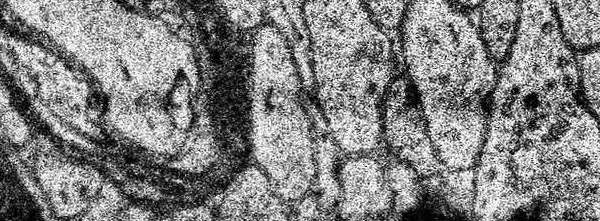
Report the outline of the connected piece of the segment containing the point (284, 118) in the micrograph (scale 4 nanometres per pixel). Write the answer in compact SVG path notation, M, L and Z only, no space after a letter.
M265 21L250 32L249 39L252 93L251 110L245 114L245 143L251 146L249 159L263 170L265 177L269 177L273 193L277 193L284 203L294 205L299 198L315 190L313 140L302 105L305 89L298 80L292 50L280 29Z

